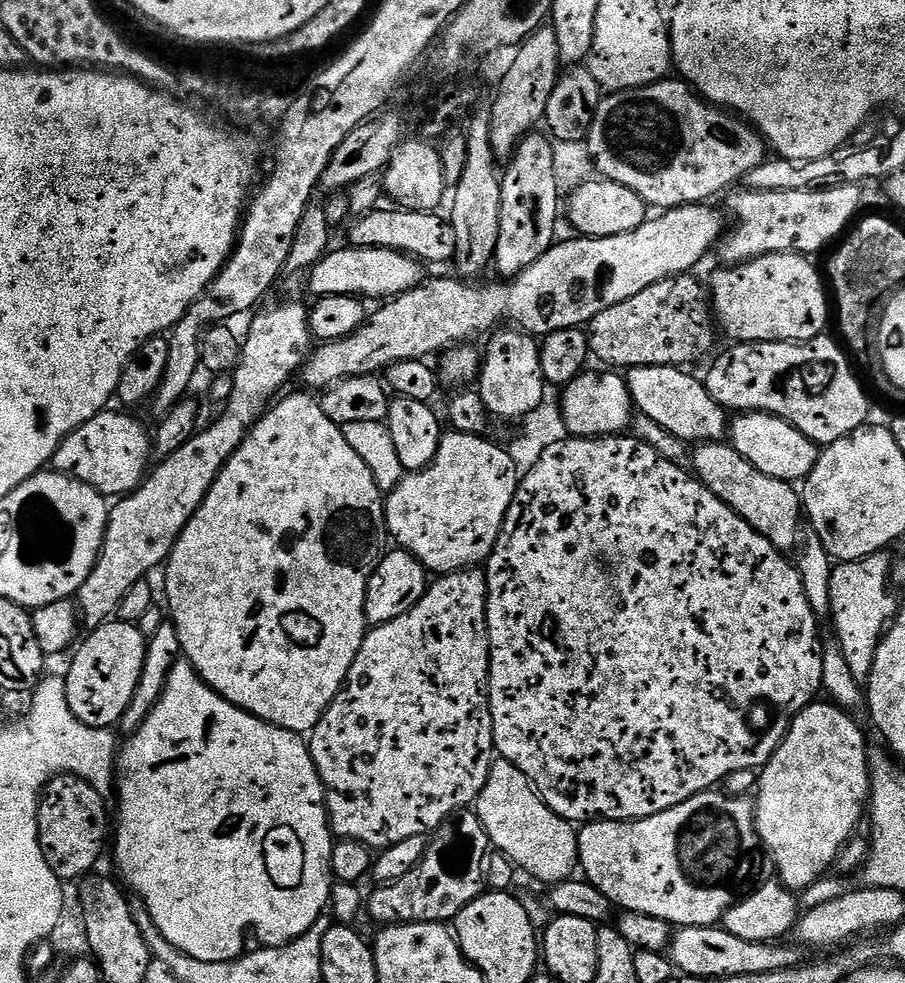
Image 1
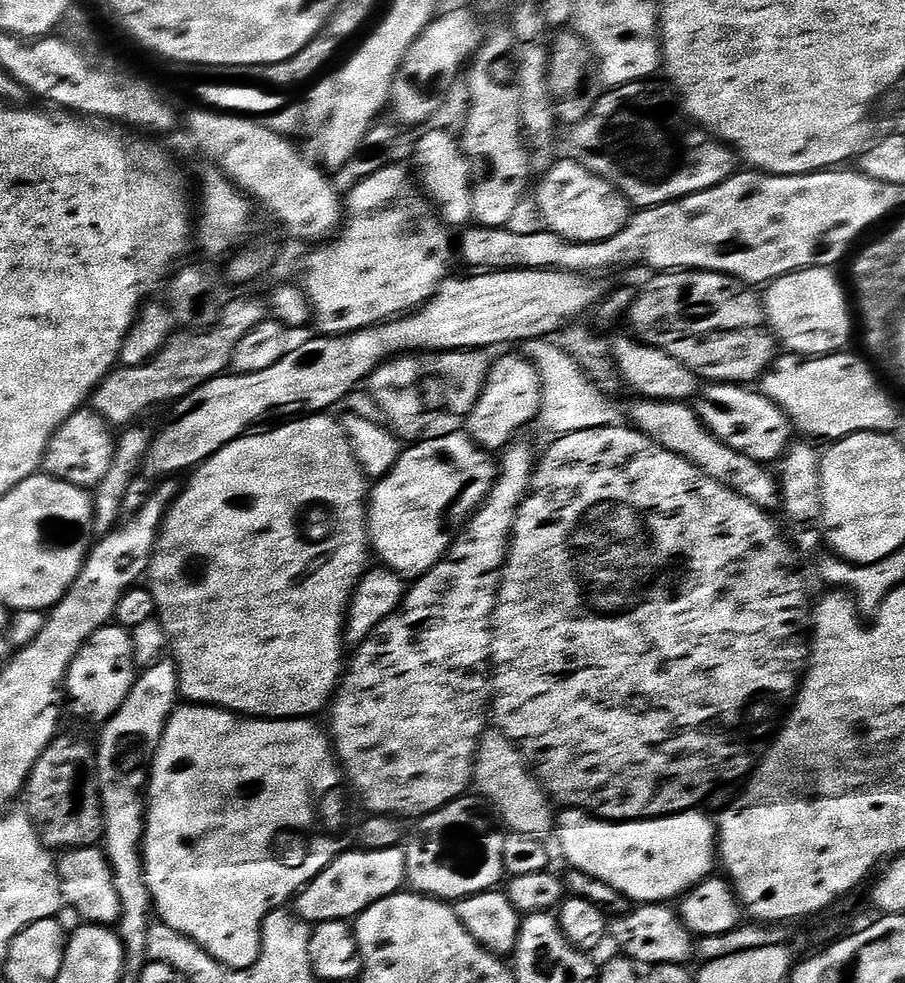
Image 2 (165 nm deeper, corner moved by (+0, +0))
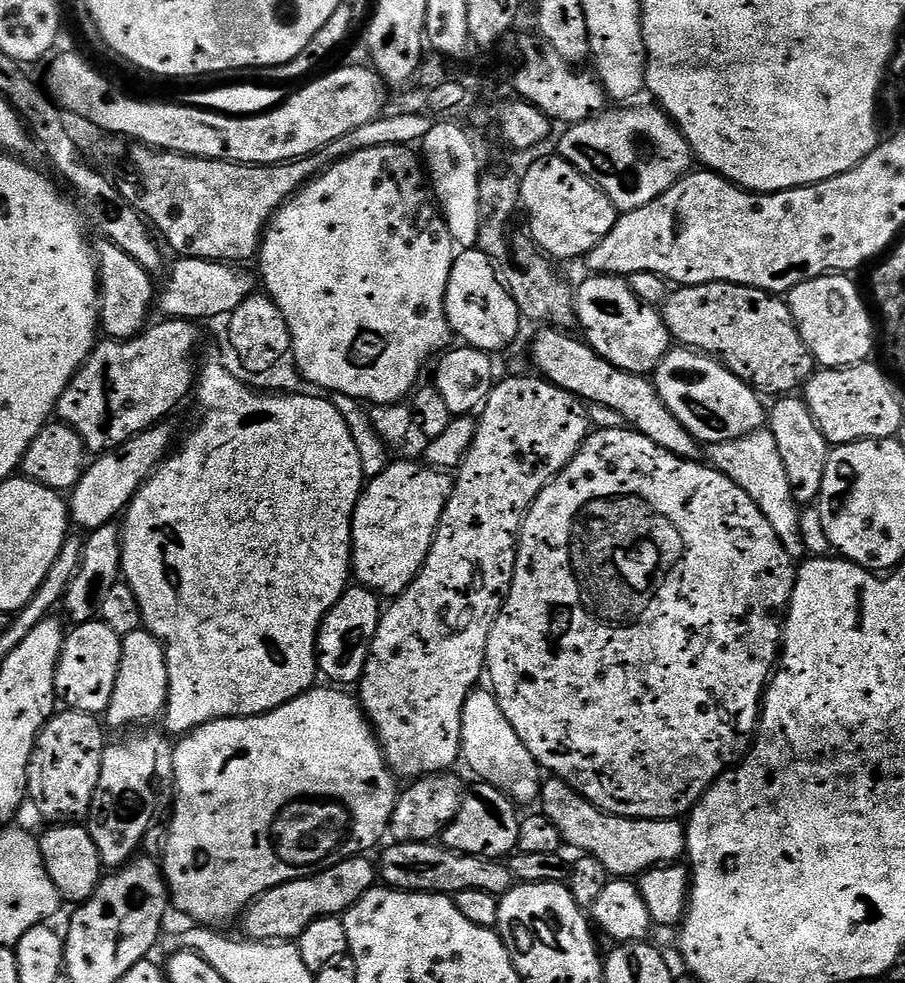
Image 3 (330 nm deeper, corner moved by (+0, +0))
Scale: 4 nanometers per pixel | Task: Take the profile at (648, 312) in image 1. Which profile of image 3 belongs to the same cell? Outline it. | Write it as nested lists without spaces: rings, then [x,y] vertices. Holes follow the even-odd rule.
[[[714,282],[713,284],[694,284],[691,286],[680,286],[669,295],[668,299],[662,305],[662,315],[664,317],[664,325],[668,327],[668,332],[677,345],[683,346],[687,349],[693,349],[699,353],[704,353],[705,356],[711,356],[720,361],[724,367],[729,368],[734,375],[746,382],[758,394],[763,394],[765,397],[784,398],[792,392],[795,388],[803,389],[808,381],[814,375],[814,361],[812,358],[812,351],[806,346],[806,342],[802,342],[800,332],[796,329],[796,323],[792,317],[792,312],[788,308],[787,303],[779,295],[771,292],[764,292],[761,288],[747,288],[741,284],[723,284],[722,282]]]

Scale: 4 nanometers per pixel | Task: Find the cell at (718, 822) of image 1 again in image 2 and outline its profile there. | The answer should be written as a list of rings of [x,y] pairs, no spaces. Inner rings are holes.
[[[564,810],[554,824],[554,836],[560,839],[560,852],[569,869],[590,874],[598,882],[606,882],[633,905],[668,904],[679,901],[692,888],[713,875],[718,864],[718,824],[704,810],[675,812],[672,816],[658,816],[654,820],[601,820],[583,810]]]

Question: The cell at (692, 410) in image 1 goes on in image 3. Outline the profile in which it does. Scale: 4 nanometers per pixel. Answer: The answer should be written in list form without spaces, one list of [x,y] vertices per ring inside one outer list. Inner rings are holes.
[[[595,274],[587,277],[589,280],[578,284],[575,291],[576,316],[579,327],[584,327],[583,339],[594,349],[602,359],[626,370],[630,374],[648,376],[655,373],[656,367],[664,362],[674,341],[668,327],[664,325],[664,317],[651,304],[644,304],[634,294],[631,283],[627,279],[618,276],[597,276]]]

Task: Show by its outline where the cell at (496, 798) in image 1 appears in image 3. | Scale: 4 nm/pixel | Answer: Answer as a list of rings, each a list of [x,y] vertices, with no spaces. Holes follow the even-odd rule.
[[[474,690],[468,695],[462,718],[463,763],[468,763],[472,772],[477,772],[483,783],[491,784],[499,792],[503,792],[509,800],[517,805],[532,804],[542,796],[542,769],[536,759],[526,750],[522,738],[518,738],[518,730],[510,726],[506,714],[502,714],[502,706],[496,701],[491,691]]]

